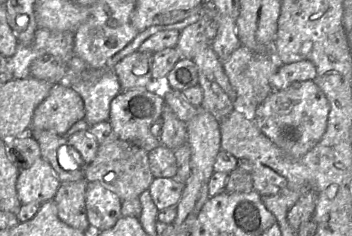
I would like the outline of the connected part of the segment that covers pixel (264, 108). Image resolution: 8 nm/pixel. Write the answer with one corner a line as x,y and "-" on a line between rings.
313,80
292,84
286,89
273,91
254,113
259,130
288,156
300,158
309,152
326,131
329,103

